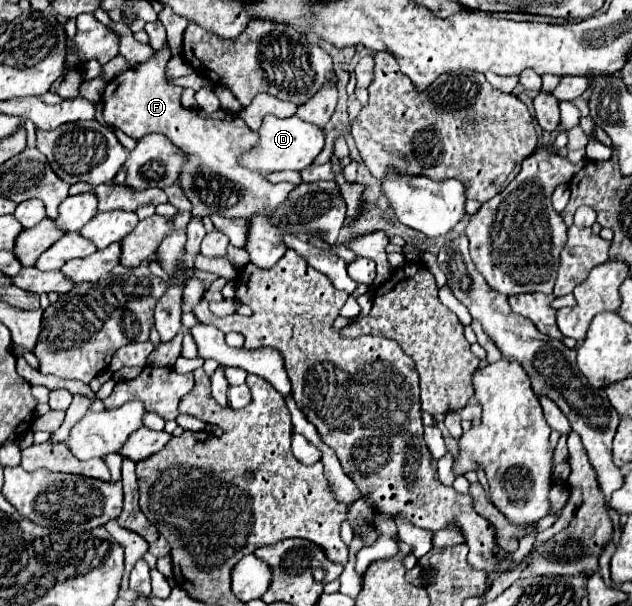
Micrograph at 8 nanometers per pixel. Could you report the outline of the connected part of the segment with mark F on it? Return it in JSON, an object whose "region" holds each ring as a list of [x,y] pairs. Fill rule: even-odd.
{"region":[[[168,44],[165,45],[147,63],[127,69],[107,83],[103,93],[105,121],[133,139],[141,139],[147,133],[163,133],[177,147],[189,153],[189,161],[183,167],[179,185],[193,203],[191,215],[205,217],[219,213],[223,217],[249,219],[257,213],[263,213],[271,217],[285,197],[289,197],[293,185],[269,183],[261,171],[249,171],[247,167],[241,167],[241,155],[257,145],[257,131],[249,131],[237,113],[205,113],[181,107],[179,95],[183,93],[183,87],[169,85],[165,78],[166,64],[172,56],[168,47]]]}

